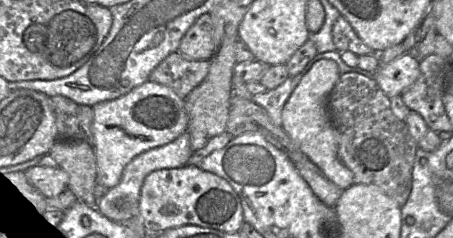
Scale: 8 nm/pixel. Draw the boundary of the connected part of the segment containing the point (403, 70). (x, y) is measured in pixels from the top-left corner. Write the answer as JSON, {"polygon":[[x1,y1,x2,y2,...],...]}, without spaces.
{"polygon":[[406,52,388,64,381,64,374,78,389,97,401,95,411,87,420,75,420,60]]}

